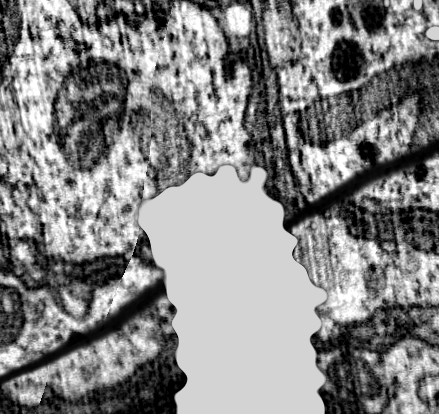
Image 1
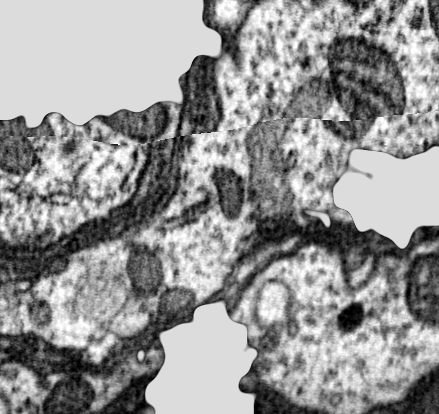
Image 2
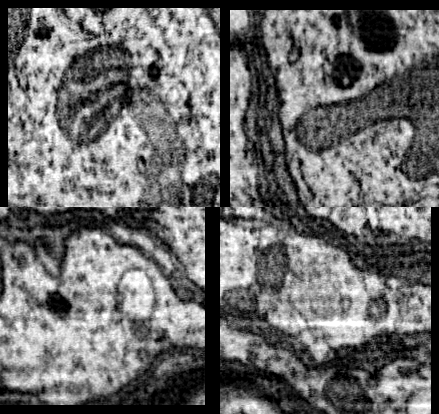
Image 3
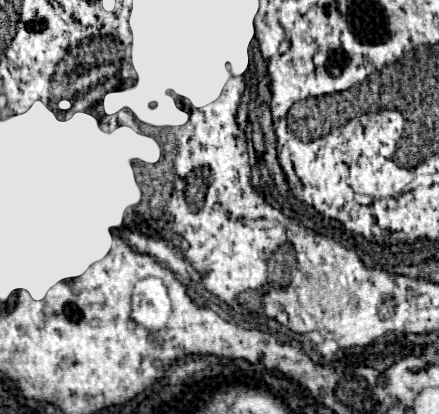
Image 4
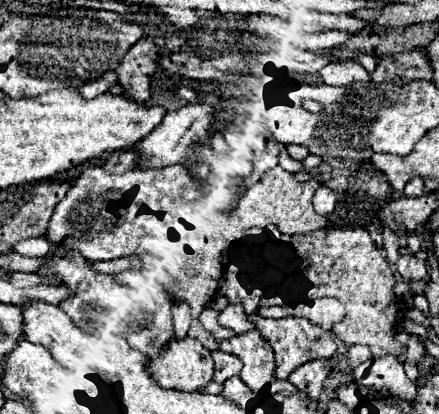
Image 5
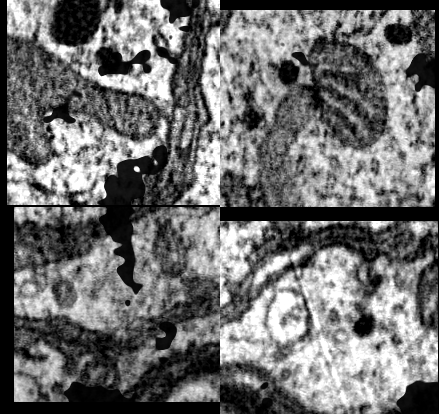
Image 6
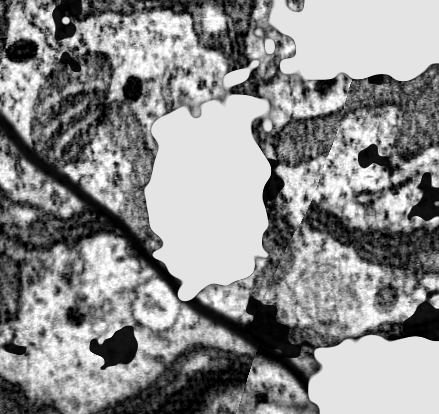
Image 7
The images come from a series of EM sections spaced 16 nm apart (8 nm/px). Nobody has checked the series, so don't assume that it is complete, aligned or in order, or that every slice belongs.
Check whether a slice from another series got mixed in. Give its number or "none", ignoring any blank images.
5

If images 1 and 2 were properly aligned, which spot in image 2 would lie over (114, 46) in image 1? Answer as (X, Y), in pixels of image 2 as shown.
(339, 25)

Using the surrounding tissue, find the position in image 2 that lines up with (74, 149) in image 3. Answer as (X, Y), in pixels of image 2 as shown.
(358, 143)

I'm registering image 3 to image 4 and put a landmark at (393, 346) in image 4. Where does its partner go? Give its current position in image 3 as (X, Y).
(384, 346)

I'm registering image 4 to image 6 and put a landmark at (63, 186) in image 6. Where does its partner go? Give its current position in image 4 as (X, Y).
(382, 189)

